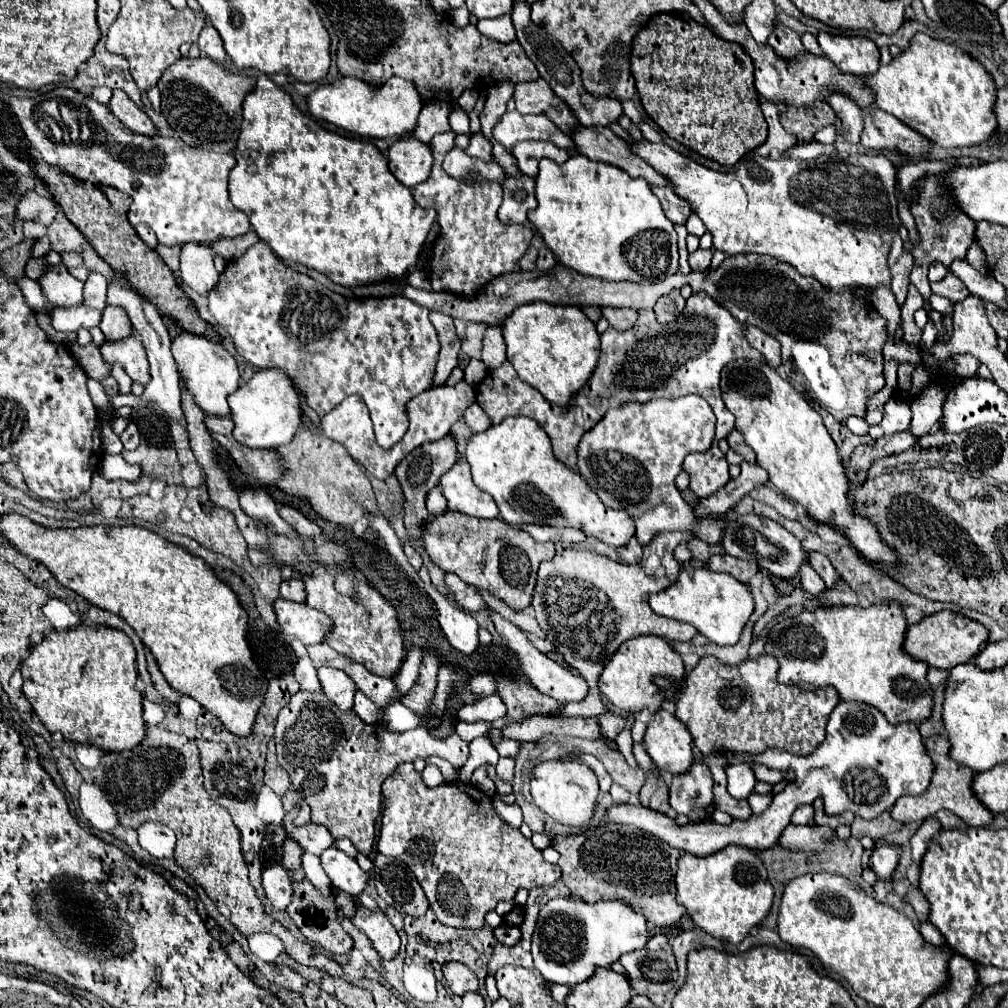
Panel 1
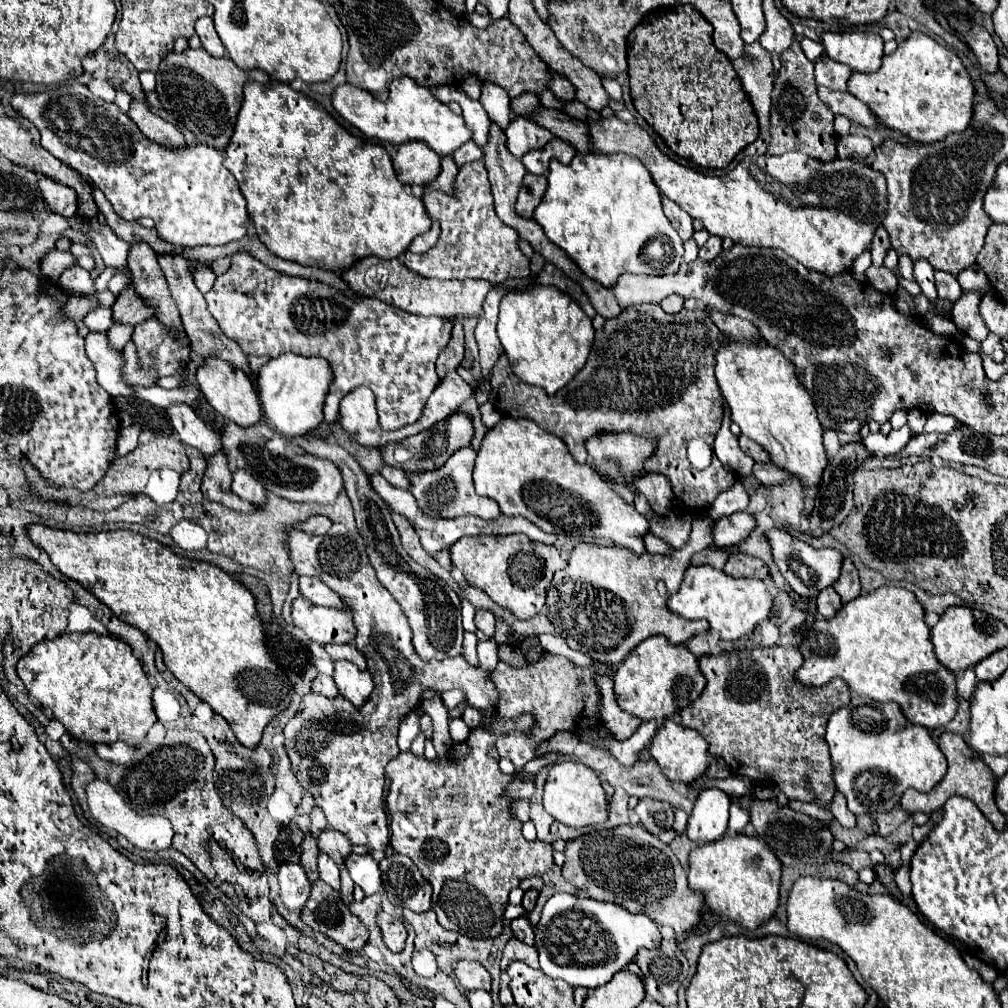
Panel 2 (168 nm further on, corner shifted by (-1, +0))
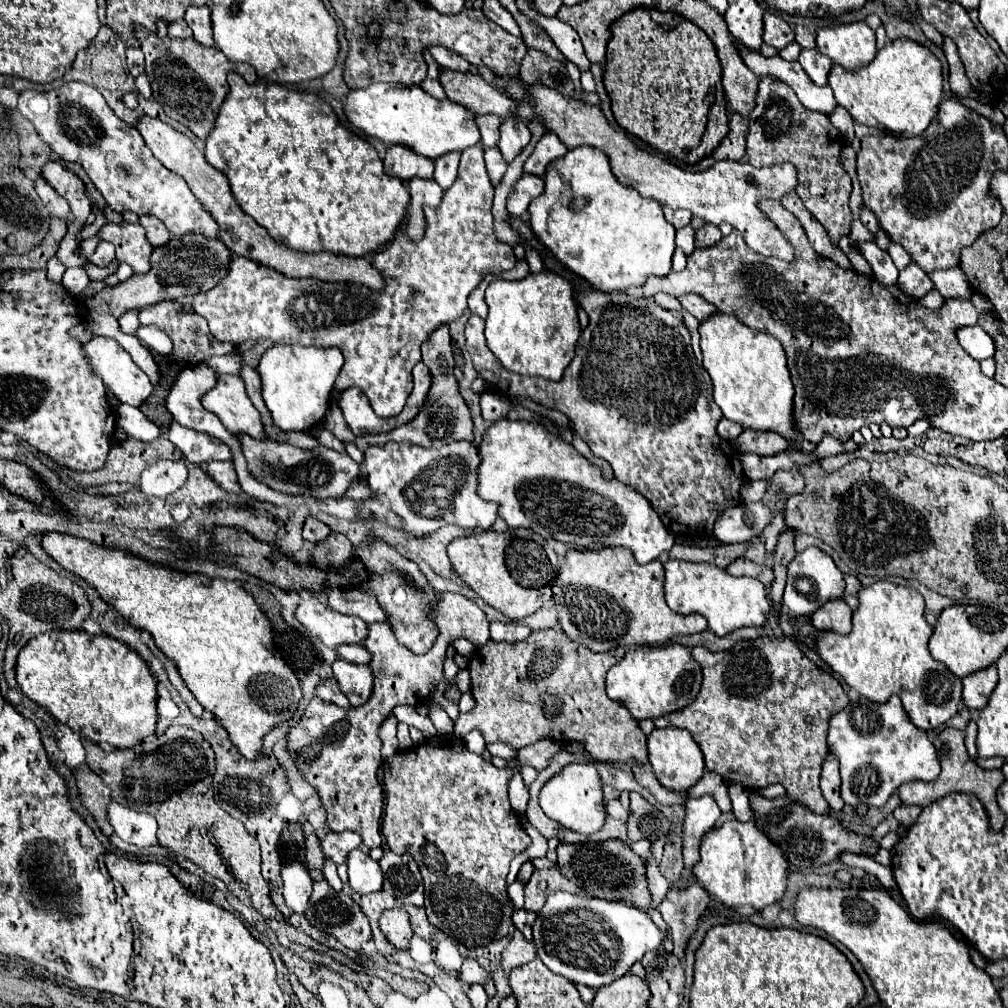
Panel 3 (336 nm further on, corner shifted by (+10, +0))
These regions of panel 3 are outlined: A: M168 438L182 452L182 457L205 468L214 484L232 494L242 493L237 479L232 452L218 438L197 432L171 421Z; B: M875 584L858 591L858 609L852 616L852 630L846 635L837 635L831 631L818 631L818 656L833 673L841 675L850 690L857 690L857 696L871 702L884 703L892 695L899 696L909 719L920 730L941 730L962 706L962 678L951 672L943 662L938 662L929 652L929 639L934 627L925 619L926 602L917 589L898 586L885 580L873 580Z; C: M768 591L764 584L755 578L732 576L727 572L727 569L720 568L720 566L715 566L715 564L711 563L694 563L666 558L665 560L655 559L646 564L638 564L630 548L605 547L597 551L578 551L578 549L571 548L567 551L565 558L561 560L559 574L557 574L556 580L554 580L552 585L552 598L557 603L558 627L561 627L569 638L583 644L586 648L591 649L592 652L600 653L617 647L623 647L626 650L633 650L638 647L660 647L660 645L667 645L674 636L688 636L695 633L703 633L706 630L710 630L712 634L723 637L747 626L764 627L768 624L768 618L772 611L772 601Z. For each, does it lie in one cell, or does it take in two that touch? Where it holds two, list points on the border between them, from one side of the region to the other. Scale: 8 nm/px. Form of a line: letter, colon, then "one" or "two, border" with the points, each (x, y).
A: two, border (232, 461), (209, 459), (205, 463), (205, 467)
B: one
C: two, border (663, 560), (663, 591), (666, 603), (681, 614), (699, 613), (706, 620), (708, 629)

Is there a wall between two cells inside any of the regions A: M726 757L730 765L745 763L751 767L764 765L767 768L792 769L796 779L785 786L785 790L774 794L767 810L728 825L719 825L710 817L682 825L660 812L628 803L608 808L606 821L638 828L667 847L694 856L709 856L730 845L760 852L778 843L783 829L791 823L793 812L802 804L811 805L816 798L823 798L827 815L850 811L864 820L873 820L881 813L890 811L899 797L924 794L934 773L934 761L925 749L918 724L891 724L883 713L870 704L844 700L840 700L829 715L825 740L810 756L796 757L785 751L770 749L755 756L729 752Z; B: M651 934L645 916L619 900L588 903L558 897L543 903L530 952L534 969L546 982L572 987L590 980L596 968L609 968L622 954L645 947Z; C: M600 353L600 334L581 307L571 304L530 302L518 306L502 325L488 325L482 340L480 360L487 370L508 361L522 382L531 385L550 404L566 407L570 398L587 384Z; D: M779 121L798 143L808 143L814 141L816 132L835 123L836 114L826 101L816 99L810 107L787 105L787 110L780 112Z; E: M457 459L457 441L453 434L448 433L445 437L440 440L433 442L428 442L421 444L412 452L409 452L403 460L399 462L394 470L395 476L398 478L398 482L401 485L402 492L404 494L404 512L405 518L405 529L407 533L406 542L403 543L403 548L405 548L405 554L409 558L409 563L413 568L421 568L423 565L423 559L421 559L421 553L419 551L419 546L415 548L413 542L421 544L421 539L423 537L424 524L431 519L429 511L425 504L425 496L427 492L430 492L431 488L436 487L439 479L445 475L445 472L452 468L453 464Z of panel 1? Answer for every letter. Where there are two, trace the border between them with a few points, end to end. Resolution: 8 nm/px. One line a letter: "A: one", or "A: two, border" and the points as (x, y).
A: one
B: one
C: two, border (502, 325), (501, 332), (507, 360)
D: one
E: one

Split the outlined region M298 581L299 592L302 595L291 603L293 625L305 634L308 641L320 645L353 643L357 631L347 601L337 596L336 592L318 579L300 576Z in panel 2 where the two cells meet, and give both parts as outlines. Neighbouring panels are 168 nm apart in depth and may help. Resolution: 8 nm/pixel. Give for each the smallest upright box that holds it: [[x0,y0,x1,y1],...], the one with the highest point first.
[[298,576,348,610],[292,597,356,645]]

